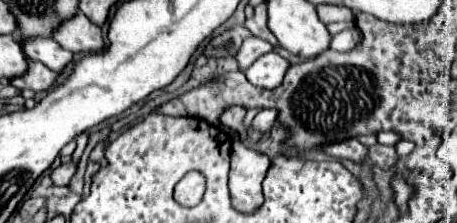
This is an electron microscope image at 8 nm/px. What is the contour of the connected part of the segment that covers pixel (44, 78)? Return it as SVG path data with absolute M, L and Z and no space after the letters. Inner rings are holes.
M28 59L28 69L22 75L22 81L24 81L24 87L28 87L28 89L32 89L36 93L36 91L48 89L56 81L56 77L58 75L54 71L46 69L46 65L42 65L40 61Z

